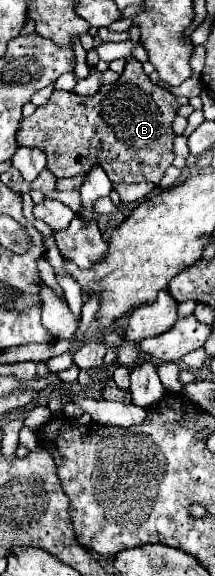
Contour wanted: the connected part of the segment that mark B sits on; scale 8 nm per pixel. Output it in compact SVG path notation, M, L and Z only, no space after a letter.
M132 60L126 64L126 70L118 82L102 86L100 92L94 96L78 96L78 94L54 90L46 106L40 106L32 116L22 120L20 124L22 130L18 132L16 140L18 140L18 146L42 148L48 154L48 170L56 178L72 178L78 174L86 174L92 166L100 164L112 182L158 184L174 160L172 120L178 108L180 104L176 96L152 84L150 78L144 74L142 64L138 60Z

